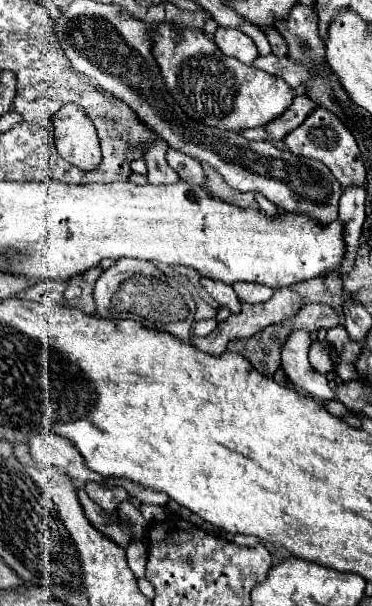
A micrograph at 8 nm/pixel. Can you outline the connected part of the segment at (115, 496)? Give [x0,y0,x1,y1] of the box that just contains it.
[85,483,129,511]

